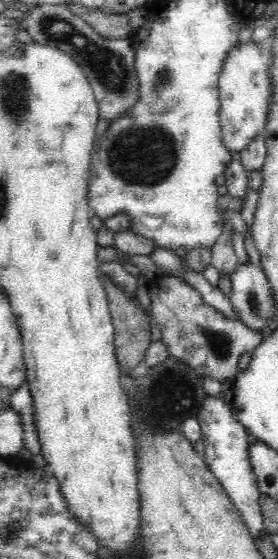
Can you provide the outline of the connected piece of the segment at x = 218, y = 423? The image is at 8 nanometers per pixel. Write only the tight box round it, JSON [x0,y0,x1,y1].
[197,396,262,537]

